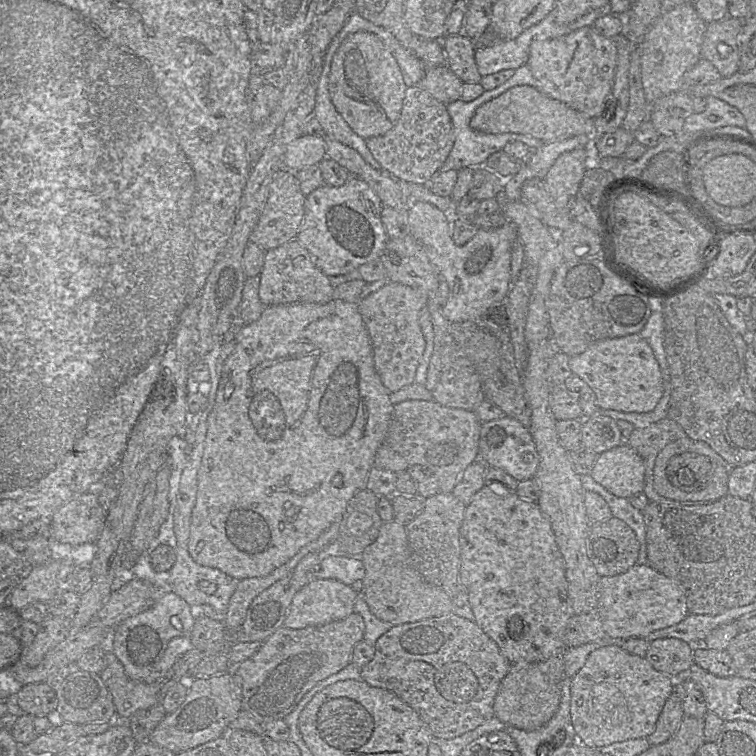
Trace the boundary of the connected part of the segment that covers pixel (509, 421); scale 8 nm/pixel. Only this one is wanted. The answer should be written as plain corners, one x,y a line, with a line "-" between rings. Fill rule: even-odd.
508,416
482,423
479,459
487,467
505,471
518,482
534,479
539,465
539,455
530,431
520,422

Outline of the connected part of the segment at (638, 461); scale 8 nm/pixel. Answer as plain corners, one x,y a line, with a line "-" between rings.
626,443
599,454
590,476
609,493
629,499
643,492
643,460

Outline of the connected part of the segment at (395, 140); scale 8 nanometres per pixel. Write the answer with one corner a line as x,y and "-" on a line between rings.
419,86
408,87
400,117
395,126
381,136
366,139
374,159
399,180
428,185
439,172
454,145
453,125
446,105

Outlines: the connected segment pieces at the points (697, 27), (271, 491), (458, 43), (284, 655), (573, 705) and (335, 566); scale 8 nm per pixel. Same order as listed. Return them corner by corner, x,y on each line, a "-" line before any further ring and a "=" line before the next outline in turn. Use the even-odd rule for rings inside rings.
682,4
663,14
648,30
639,43
641,78
644,94
651,105
662,97
683,88
683,77
701,58
701,46
706,23
700,18
694,4
=
333,299
325,304
296,303
286,305
272,305
263,308
261,317
254,323
244,325
235,340
235,347
231,354
224,360
220,382
216,392
216,399
212,411
207,420
207,433
204,442
204,451
201,466
198,471
198,484
196,503
192,510
188,551
192,559
199,565
218,569
235,581
247,578
264,577
280,566
288,562
299,550
307,544
315,541
327,528
336,521
341,521
348,502
359,490
366,487
370,470
374,467
377,450
386,438
393,414
394,405
390,401
391,392
383,385
374,366
373,349
368,331
360,315
358,304
348,303
=
464,31
457,35
447,35
442,39
447,57
447,66
463,83
479,83
482,79
475,61
473,41
=
357,613
325,625
300,629
281,627
262,643
252,657
234,667
234,675
239,679
242,690
242,710
259,723
285,719
307,692
351,663
353,649
363,640
364,632
364,620
=
609,645
594,650
570,684
570,715
577,742
589,748
601,748
616,742
647,738
654,732
675,682
676,679
656,671
645,658
632,655
620,646
=
324,556
316,571
316,579
335,579
349,586
364,577
359,556

